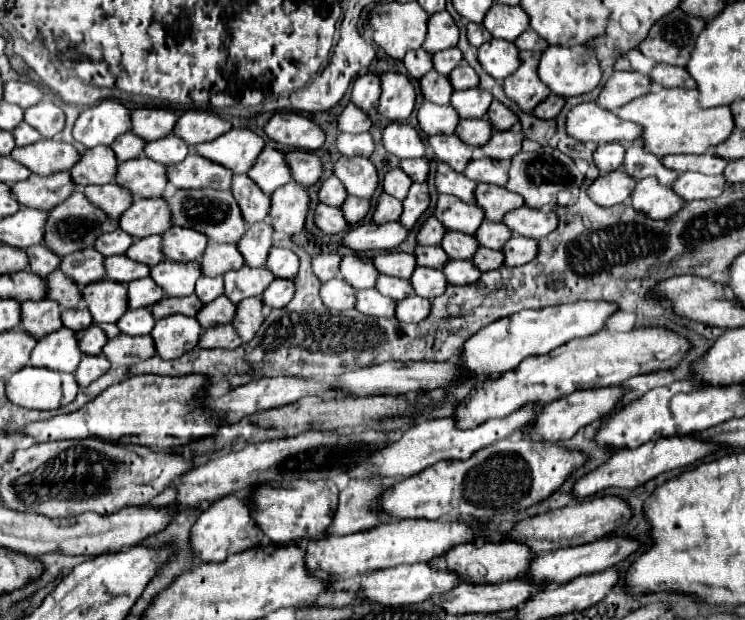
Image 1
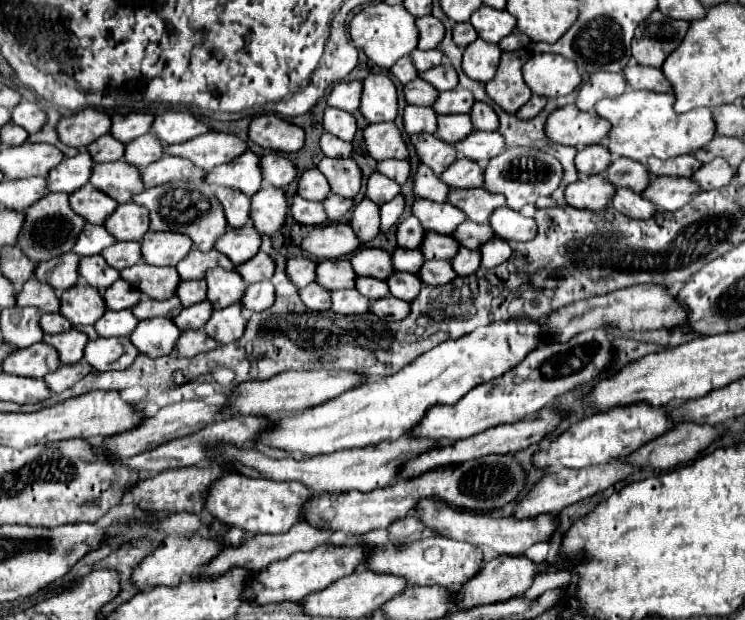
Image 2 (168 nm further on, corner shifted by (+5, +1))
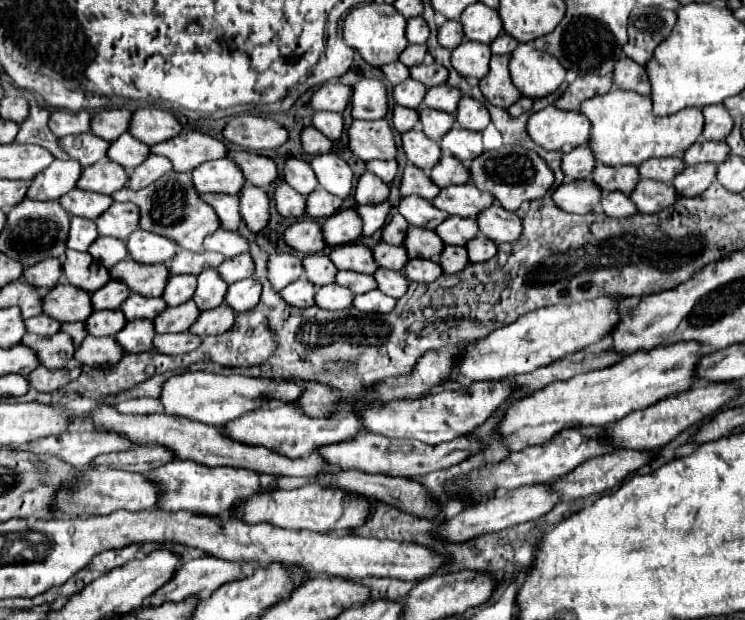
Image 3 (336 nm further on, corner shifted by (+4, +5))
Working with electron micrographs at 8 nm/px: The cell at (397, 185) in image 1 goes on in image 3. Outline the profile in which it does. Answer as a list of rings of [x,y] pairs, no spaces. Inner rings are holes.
[[[368,171],[360,175],[358,183],[356,183],[356,191],[354,191],[354,199],[360,205],[368,205],[368,203],[382,203],[388,199],[388,185],[378,179],[376,175],[370,175]]]

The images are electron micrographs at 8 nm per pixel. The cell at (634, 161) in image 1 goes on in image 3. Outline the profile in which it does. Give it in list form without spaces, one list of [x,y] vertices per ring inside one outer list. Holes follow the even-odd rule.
[[[596,163],[592,171],[592,181],[602,191],[622,191],[624,195],[630,195],[638,183],[638,169],[636,167],[606,167],[602,163]]]

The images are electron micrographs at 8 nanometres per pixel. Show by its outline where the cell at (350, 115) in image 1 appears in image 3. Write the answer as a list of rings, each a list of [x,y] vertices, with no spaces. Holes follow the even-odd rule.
[[[318,111],[312,117],[312,125],[326,135],[328,139],[336,141],[342,135],[342,115],[340,113],[332,113],[332,111]]]

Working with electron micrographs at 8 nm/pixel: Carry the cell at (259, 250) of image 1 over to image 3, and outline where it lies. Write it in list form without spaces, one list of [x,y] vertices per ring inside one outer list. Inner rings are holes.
[[[218,229],[204,239],[204,249],[206,251],[222,253],[226,259],[236,257],[240,253],[246,253],[248,247],[250,245],[242,235],[238,235],[236,231],[226,231],[226,229]]]

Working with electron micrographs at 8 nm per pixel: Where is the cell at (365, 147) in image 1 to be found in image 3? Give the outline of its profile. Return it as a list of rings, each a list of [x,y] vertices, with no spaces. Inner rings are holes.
[[[304,127],[300,133],[300,141],[302,141],[302,149],[310,155],[322,155],[322,153],[330,153],[332,151],[332,141],[326,139],[320,131],[316,131],[314,127]]]

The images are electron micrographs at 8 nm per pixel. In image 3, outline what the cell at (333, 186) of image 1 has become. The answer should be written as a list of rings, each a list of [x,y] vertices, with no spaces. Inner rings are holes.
[[[286,159],[282,167],[282,179],[300,195],[308,195],[316,189],[318,179],[310,167],[310,163],[302,159]]]

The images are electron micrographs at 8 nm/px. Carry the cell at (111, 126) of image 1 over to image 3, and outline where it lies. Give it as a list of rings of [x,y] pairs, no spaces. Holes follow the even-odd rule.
[[[52,111],[48,127],[56,137],[88,133],[90,131],[90,113],[88,111],[78,111],[78,113]]]

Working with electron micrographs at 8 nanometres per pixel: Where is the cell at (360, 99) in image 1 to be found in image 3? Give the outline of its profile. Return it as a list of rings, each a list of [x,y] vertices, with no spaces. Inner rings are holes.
[[[332,81],[332,83],[324,83],[322,87],[318,87],[312,97],[310,97],[310,107],[314,111],[336,111],[342,113],[348,105],[348,99],[352,95],[352,89],[344,87],[340,81]]]

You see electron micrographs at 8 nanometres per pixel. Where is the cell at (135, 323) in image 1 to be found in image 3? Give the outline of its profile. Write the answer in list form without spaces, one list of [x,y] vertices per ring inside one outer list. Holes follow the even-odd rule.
[[[94,311],[90,315],[90,319],[86,319],[86,331],[90,331],[90,335],[94,337],[102,337],[102,335],[116,335],[122,327],[126,325],[126,317],[122,315],[122,311]]]

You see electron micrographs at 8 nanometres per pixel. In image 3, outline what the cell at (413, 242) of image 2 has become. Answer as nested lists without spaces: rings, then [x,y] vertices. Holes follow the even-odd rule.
[[[394,215],[394,217],[382,227],[382,241],[390,243],[390,245],[402,245],[402,243],[404,243],[406,229],[408,229],[406,219],[402,219],[402,215]]]

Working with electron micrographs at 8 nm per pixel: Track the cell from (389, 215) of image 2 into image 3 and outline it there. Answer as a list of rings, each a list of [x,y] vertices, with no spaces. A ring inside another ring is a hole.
[[[378,203],[378,205],[356,205],[356,211],[362,219],[362,237],[370,237],[374,231],[382,229],[388,219],[390,203]]]

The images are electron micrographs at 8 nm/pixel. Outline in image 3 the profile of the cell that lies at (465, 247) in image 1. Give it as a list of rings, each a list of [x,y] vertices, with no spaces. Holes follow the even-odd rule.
[[[408,227],[404,245],[406,245],[406,253],[410,259],[414,257],[432,259],[432,257],[438,257],[444,249],[442,239],[434,231],[426,231],[422,227]]]

